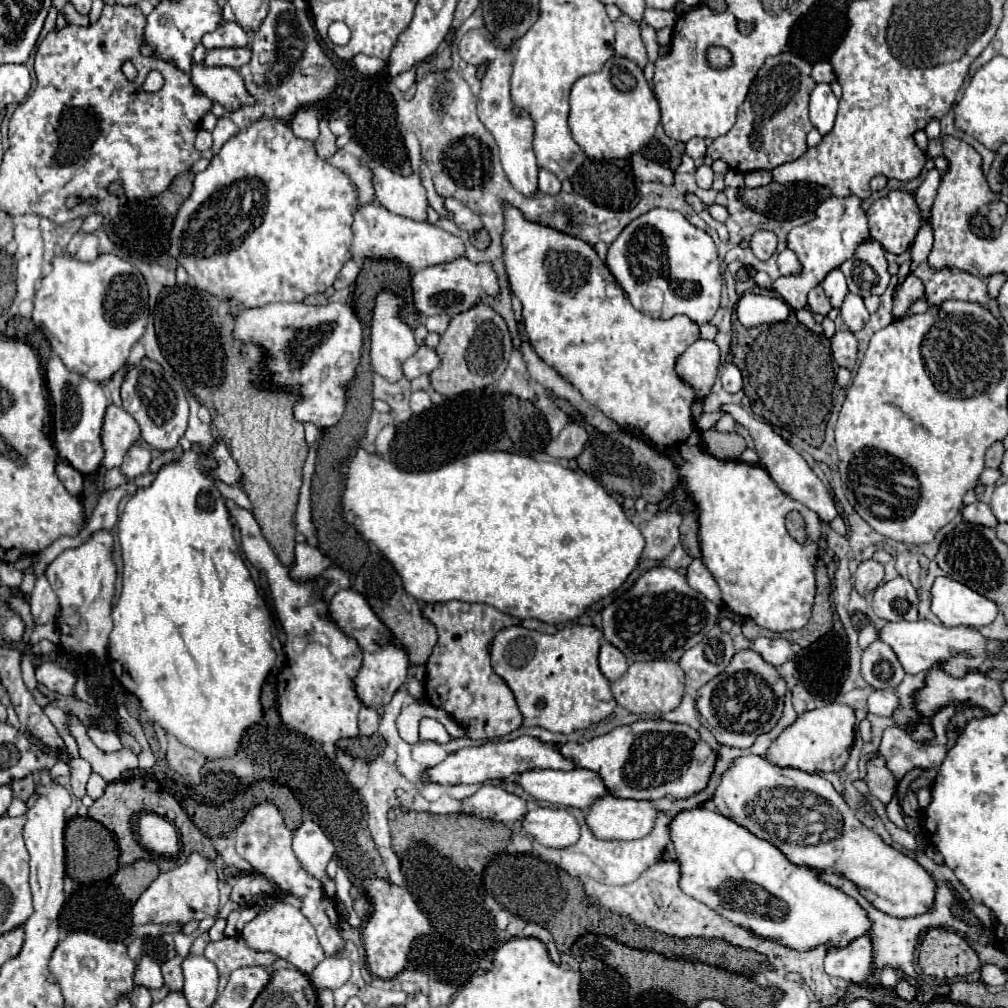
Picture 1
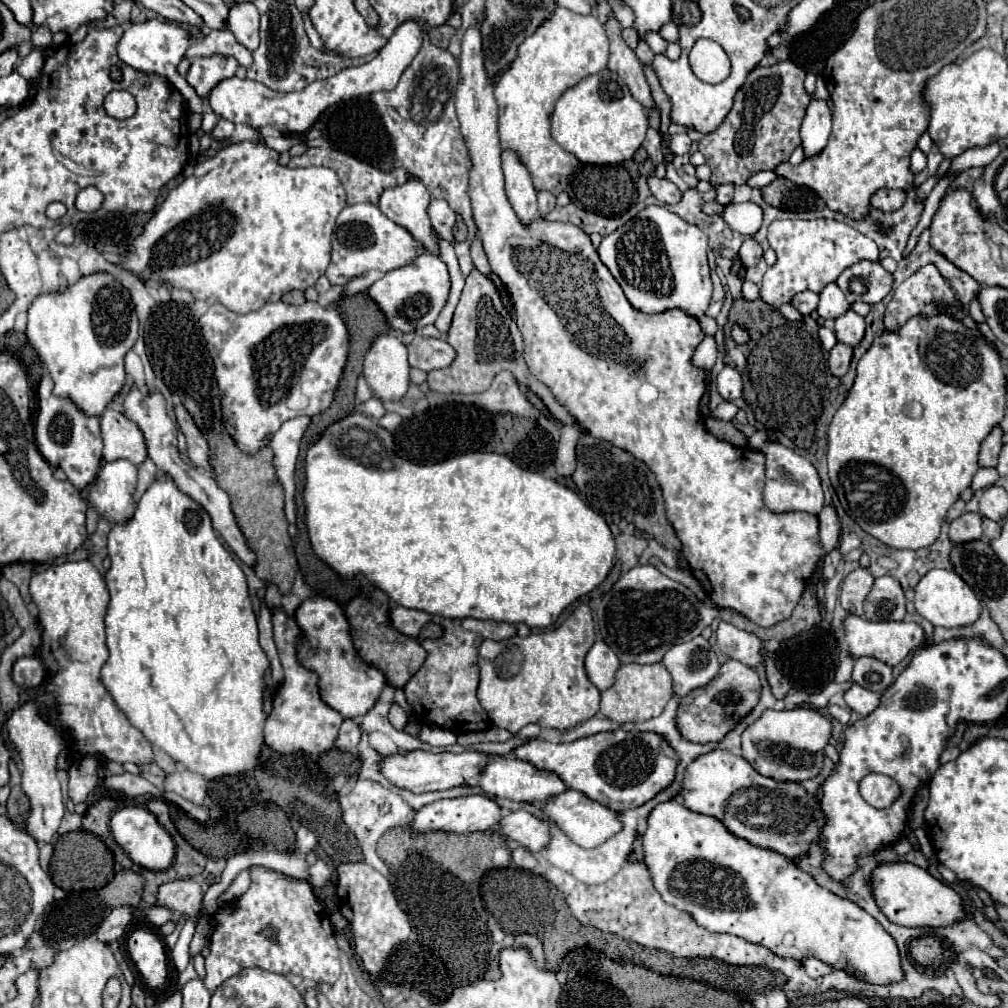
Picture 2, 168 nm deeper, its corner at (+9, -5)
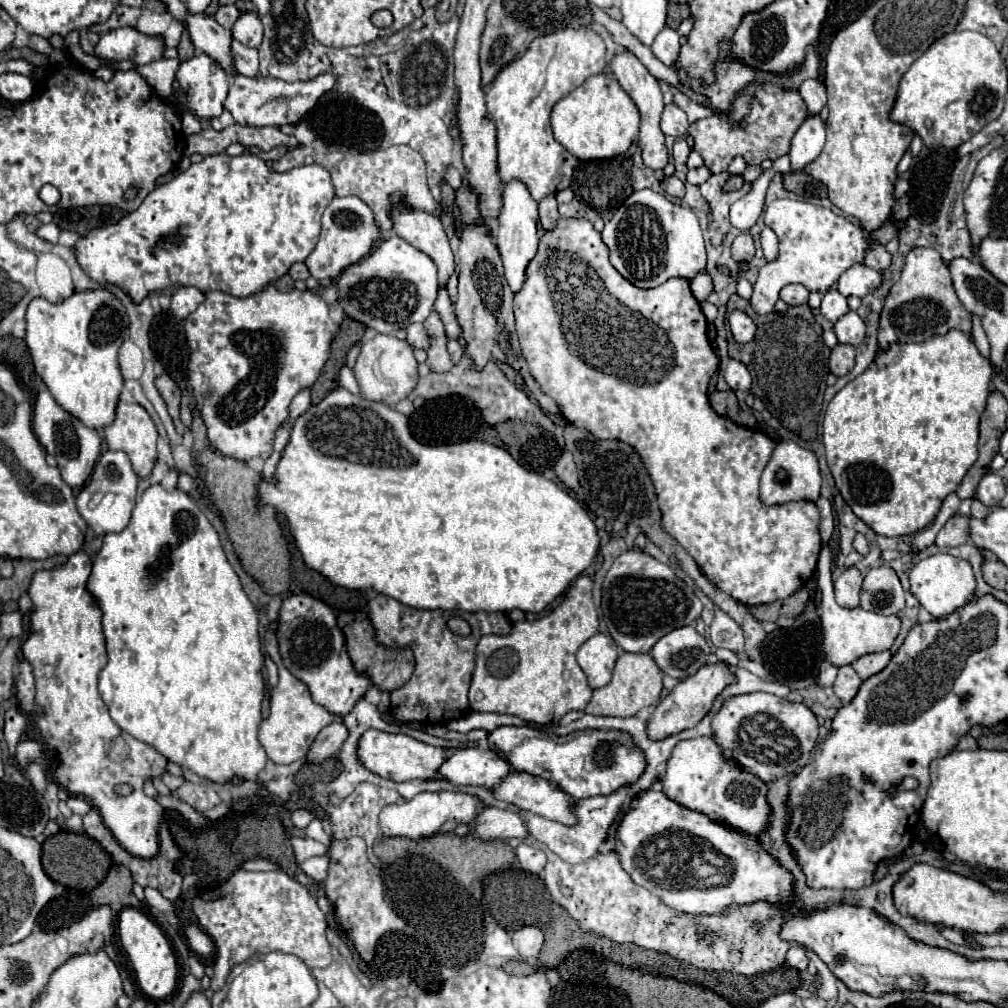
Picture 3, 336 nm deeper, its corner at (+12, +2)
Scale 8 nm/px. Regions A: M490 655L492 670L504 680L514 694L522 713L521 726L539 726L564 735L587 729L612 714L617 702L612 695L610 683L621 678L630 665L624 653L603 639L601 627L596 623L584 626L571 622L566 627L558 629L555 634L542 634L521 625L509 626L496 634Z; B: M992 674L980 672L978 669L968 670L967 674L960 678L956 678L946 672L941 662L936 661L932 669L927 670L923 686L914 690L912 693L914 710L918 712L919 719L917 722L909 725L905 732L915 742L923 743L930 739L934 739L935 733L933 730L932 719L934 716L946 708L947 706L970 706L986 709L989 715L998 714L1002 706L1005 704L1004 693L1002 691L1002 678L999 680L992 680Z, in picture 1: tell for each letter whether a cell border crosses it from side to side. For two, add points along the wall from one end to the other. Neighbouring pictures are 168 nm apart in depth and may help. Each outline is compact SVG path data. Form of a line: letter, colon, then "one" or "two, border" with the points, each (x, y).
A: two, border (604, 640), (599, 646), (597, 664), (601, 673), (610, 682)
B: one

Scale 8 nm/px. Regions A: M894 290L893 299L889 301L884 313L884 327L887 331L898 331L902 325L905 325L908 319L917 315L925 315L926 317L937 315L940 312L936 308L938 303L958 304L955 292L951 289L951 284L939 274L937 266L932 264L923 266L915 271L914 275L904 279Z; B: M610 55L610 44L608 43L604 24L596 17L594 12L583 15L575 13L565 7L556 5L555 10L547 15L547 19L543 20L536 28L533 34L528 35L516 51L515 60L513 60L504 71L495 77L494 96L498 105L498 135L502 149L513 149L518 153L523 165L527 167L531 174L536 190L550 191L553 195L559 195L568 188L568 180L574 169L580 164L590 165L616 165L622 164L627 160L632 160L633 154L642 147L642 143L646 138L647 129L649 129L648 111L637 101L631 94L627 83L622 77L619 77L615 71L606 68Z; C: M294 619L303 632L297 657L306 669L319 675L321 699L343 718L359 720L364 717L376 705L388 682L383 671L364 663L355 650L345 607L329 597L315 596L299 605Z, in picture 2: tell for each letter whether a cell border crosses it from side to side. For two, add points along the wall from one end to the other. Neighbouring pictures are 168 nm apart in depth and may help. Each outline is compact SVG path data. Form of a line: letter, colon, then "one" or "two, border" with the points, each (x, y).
A: one
B: two, border (606, 68), (581, 78), (556, 101), (552, 111), (552, 138), (580, 163)
C: one

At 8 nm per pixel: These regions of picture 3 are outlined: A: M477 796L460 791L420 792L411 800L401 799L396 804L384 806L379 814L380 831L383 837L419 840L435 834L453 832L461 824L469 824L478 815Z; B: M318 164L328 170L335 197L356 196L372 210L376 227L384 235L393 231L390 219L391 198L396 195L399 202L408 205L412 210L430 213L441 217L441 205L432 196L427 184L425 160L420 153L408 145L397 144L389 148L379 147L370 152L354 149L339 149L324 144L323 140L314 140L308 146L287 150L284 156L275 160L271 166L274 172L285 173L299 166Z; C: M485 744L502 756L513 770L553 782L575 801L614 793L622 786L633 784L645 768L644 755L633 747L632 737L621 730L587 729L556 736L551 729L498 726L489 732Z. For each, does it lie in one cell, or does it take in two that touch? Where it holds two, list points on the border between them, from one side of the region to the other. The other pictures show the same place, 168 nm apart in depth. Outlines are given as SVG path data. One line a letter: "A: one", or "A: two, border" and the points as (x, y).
A: one
B: one
C: one

